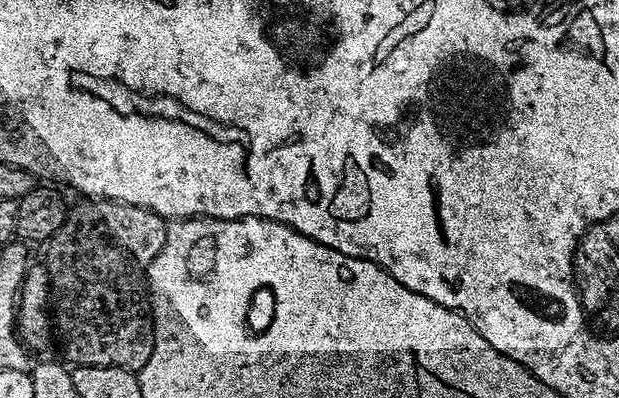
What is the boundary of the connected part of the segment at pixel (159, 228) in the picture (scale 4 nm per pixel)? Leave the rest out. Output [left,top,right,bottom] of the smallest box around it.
[44,198,166,374]

